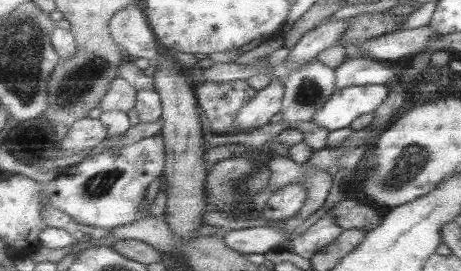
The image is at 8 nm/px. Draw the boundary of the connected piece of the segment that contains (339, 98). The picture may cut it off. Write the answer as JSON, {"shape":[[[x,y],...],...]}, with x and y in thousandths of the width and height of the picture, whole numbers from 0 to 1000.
{"shape":[[[844,310],[800,317],[755,317],[729,332],[690,402],[677,446],[711,483],[759,469],[759,458],[790,421],[811,421],[816,399],[837,369]]]}

